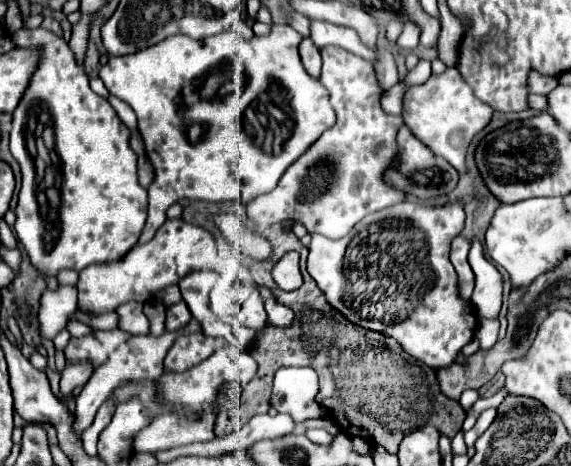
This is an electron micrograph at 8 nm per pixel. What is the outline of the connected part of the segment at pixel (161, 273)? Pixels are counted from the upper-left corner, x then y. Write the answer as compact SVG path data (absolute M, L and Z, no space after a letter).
M165 220L165 224L157 230L155 238L143 246L135 246L117 262L109 264L91 264L79 274L79 308L87 314L105 314L115 312L127 300L147 302L157 296L165 286L177 284L183 274L189 274L199 268L211 266L211 258L215 256L215 240L213 236L193 224L183 220Z

